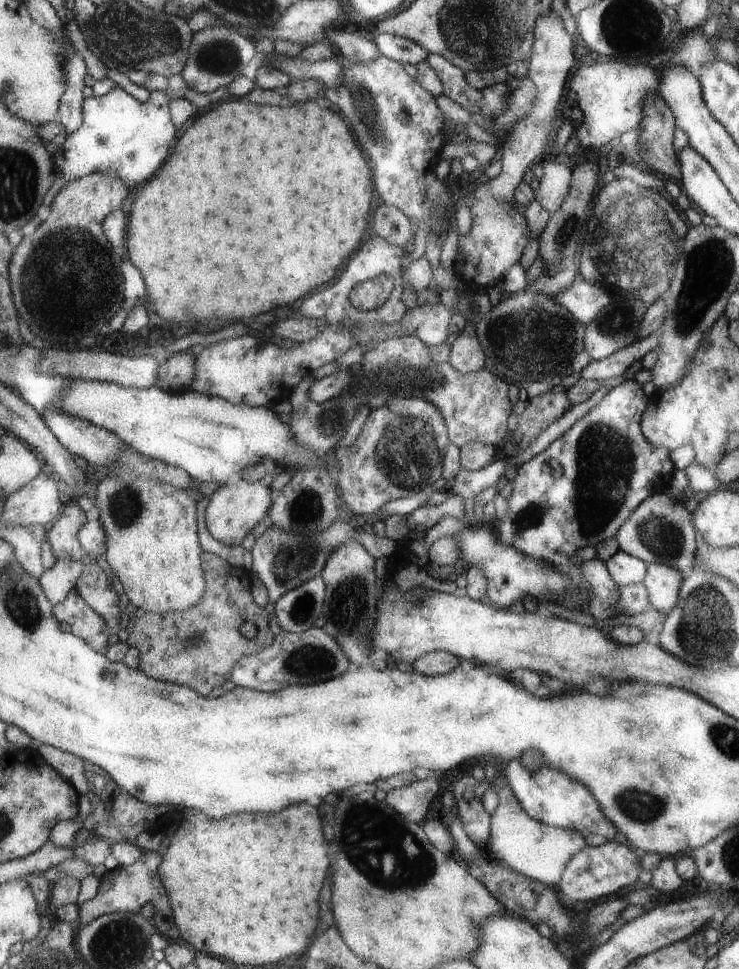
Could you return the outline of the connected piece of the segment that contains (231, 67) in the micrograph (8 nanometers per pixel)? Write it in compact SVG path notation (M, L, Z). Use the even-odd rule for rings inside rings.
M207 26L194 33L181 76L189 84L189 88L196 92L215 92L218 88L227 88L233 80L239 78L249 66L249 62L255 58L255 54L257 50L254 41L245 38L243 34L225 26Z

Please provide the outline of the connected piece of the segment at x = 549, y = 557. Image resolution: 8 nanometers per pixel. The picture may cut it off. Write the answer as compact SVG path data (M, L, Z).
M627 378L626 380L618 381L618 384L613 387L605 396L595 404L595 406L589 408L579 420L573 422L561 436L557 436L551 444L546 448L543 448L541 452L535 454L532 458L529 458L527 462L521 464L521 468L517 470L517 474L513 476L511 483L511 494L508 494L507 500L507 512L499 518L499 524L497 524L497 540L503 544L503 546L511 546L515 548L517 552L525 554L525 556L533 556L537 558L541 564L545 566L551 566L559 576L563 576L571 586L567 586L567 594L563 598L571 598L573 594L573 588L579 588L581 586L581 571L579 570L578 564L571 562L571 556L585 546L595 546L603 540L608 540L608 538L613 538L615 532L619 529L619 526L629 518L629 514L635 510L636 506L640 504L641 501L645 500L651 494L657 494L657 492L664 492L669 487L670 476L673 473L673 464L669 459L668 448L662 446L653 446L649 444L641 430L639 428L639 421L641 420L641 414L647 406L647 396L642 393L642 385L637 383L632 378Z

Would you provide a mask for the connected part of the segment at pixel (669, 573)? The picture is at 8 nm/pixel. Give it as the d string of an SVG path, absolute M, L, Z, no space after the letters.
M661 562L647 564L642 584L649 598L648 609L653 608L666 615L677 600L677 590L684 575L685 573Z

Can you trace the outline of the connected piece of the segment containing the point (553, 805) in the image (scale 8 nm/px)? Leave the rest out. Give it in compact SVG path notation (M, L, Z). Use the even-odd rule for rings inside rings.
M519 760L509 762L509 766L503 768L503 784L511 790L513 798L529 818L547 826L575 830L584 838L587 847L601 846L612 841L617 833L613 824L603 816L601 808L595 806L587 790L581 784L577 786L577 782L565 778L565 774L559 774L557 770L543 766L539 772L529 774L525 768L521 768Z

